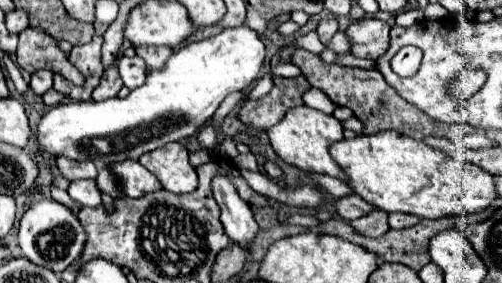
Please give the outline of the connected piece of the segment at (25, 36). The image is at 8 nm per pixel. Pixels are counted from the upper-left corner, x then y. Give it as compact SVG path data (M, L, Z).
M28 27L20 33L20 41L16 49L16 63L28 73L34 73L38 69L48 69L54 73L62 73L68 81L76 85L84 83L84 77L68 63L66 53L62 53L56 41L40 29Z

